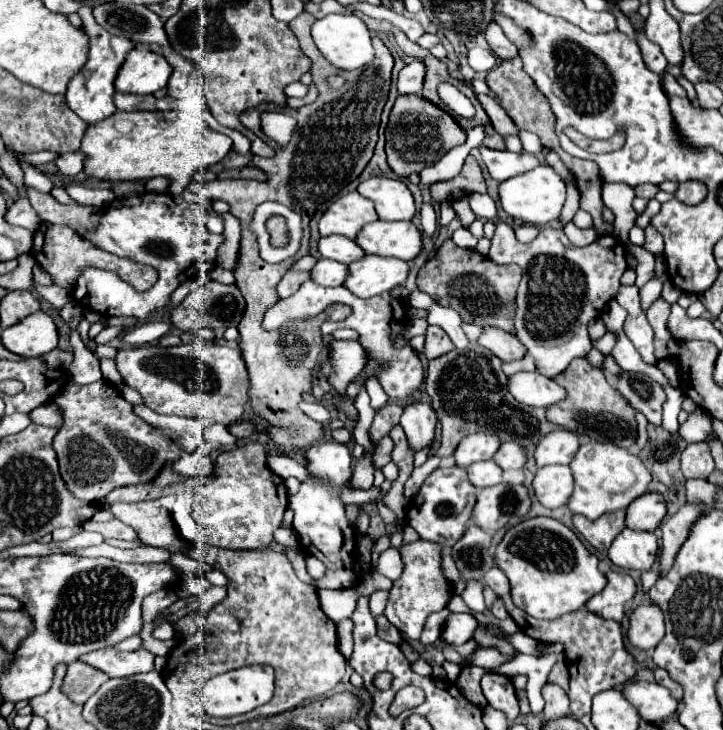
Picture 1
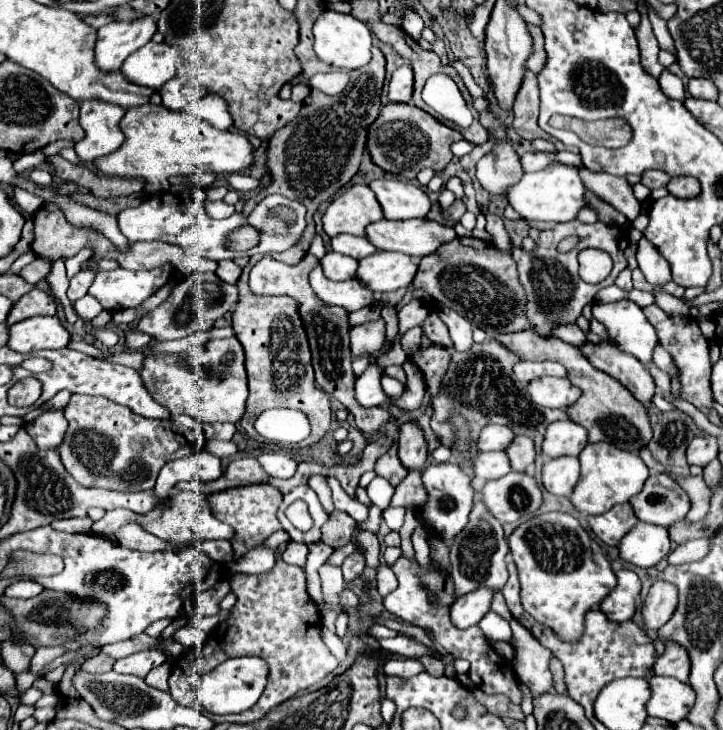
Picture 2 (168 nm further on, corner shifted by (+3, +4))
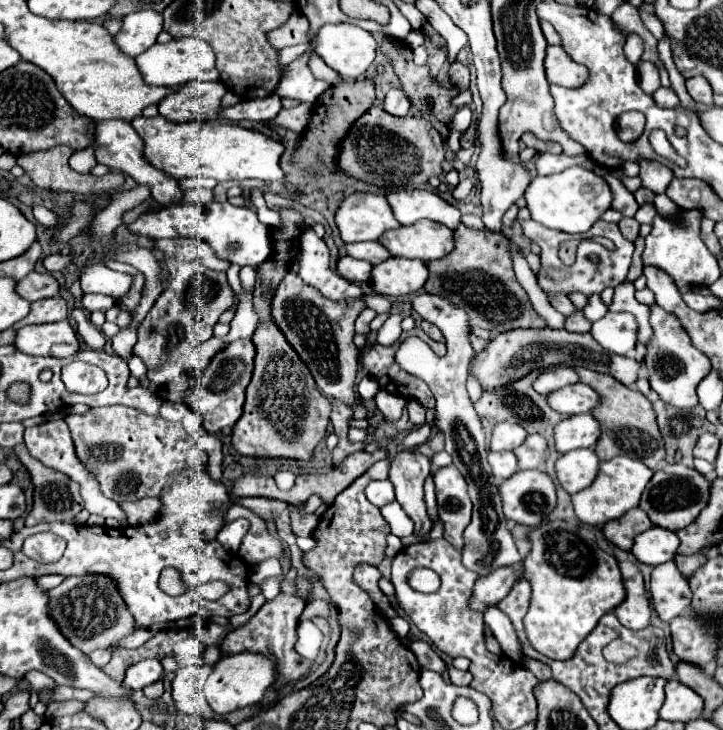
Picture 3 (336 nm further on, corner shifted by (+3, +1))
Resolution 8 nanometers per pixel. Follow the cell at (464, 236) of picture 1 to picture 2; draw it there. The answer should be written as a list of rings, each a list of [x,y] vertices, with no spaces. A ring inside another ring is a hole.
[[[379,220],[367,226],[367,238],[379,250],[403,252],[413,258],[423,258],[437,252],[439,246],[457,238],[451,226],[443,226],[435,220]]]

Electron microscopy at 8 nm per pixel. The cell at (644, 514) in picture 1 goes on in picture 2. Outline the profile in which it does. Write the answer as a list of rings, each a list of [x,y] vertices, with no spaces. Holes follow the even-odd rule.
[[[651,474],[643,490],[631,498],[631,506],[641,522],[669,528],[683,520],[691,508],[685,490],[667,474]]]

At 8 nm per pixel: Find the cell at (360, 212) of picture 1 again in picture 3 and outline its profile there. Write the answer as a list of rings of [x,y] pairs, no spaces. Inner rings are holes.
[[[351,193],[345,197],[335,213],[339,235],[345,243],[375,241],[381,233],[399,227],[383,195],[377,193]]]

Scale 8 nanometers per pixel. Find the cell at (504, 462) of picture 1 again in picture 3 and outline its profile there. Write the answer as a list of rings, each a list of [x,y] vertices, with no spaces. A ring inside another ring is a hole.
[[[529,435],[513,453],[519,469],[541,469],[547,459],[547,441],[541,435]]]

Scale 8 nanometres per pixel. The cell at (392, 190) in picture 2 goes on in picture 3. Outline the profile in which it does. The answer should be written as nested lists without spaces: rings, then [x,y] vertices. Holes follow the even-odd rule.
[[[399,189],[385,195],[395,219],[401,225],[413,225],[415,221],[429,219],[443,223],[449,229],[461,225],[461,213],[457,207],[445,203],[437,193],[425,189]]]

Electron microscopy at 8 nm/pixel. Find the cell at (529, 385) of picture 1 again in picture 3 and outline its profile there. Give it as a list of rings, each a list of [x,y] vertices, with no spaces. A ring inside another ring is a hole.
[[[575,383],[563,389],[553,391],[547,397],[547,403],[551,409],[565,413],[565,415],[577,415],[577,413],[589,413],[599,405],[599,395],[583,383]]]

